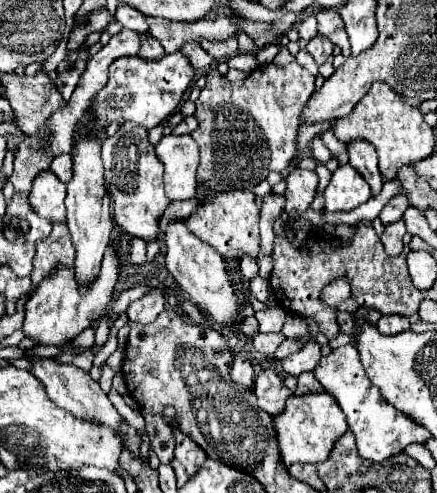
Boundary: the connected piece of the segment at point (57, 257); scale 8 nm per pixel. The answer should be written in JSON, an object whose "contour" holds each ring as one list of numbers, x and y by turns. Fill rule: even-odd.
{"contour":[[52,223,52,235,36,243,34,271,30,275,32,285,38,287,44,277,48,277,56,267,74,267,74,247,70,241,70,231,66,223]]}

